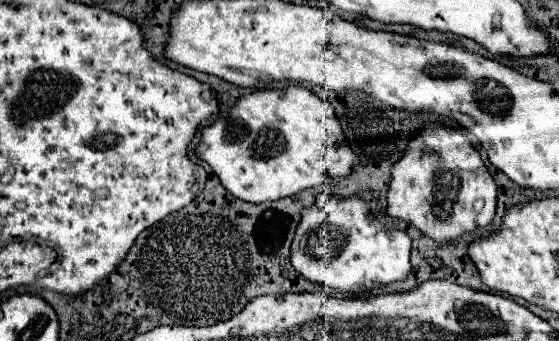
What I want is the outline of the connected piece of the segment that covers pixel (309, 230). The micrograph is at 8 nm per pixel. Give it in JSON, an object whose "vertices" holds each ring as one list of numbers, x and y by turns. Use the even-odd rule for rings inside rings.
{"vertices":[[327,192,319,194,315,206,303,212,301,224,297,228,297,234,291,246,291,264,303,278,351,296,405,280,411,274,409,256,411,256,411,238,407,236,407,232,381,224,377,218,371,216,369,206,363,200,335,198,333,194,327,194]]}

